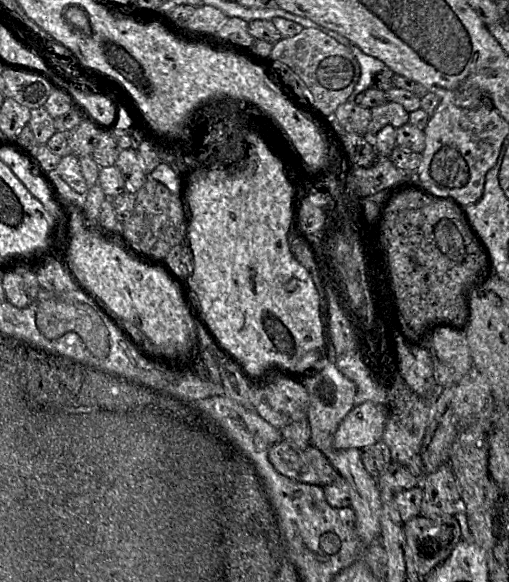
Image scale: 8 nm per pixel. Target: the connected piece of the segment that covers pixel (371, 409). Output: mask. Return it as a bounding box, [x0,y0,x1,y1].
[333,402,389,450]

